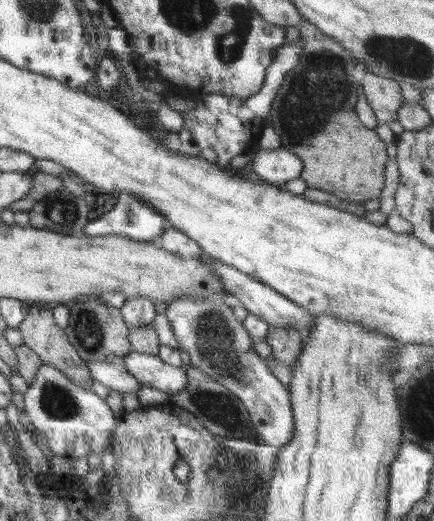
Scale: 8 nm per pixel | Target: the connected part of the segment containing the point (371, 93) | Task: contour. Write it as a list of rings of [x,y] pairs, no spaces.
[[[367,70],[361,84],[378,124],[389,124],[397,120],[397,112],[404,104],[399,83],[395,79],[369,73]]]

